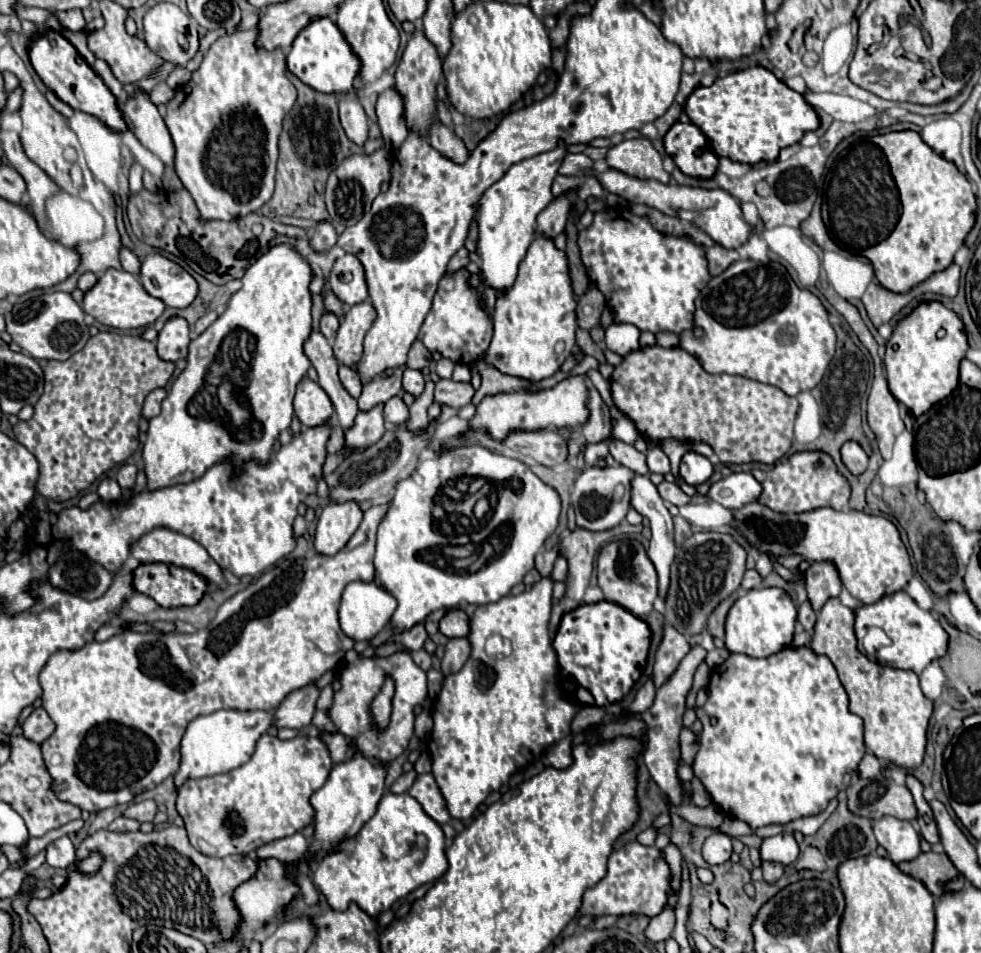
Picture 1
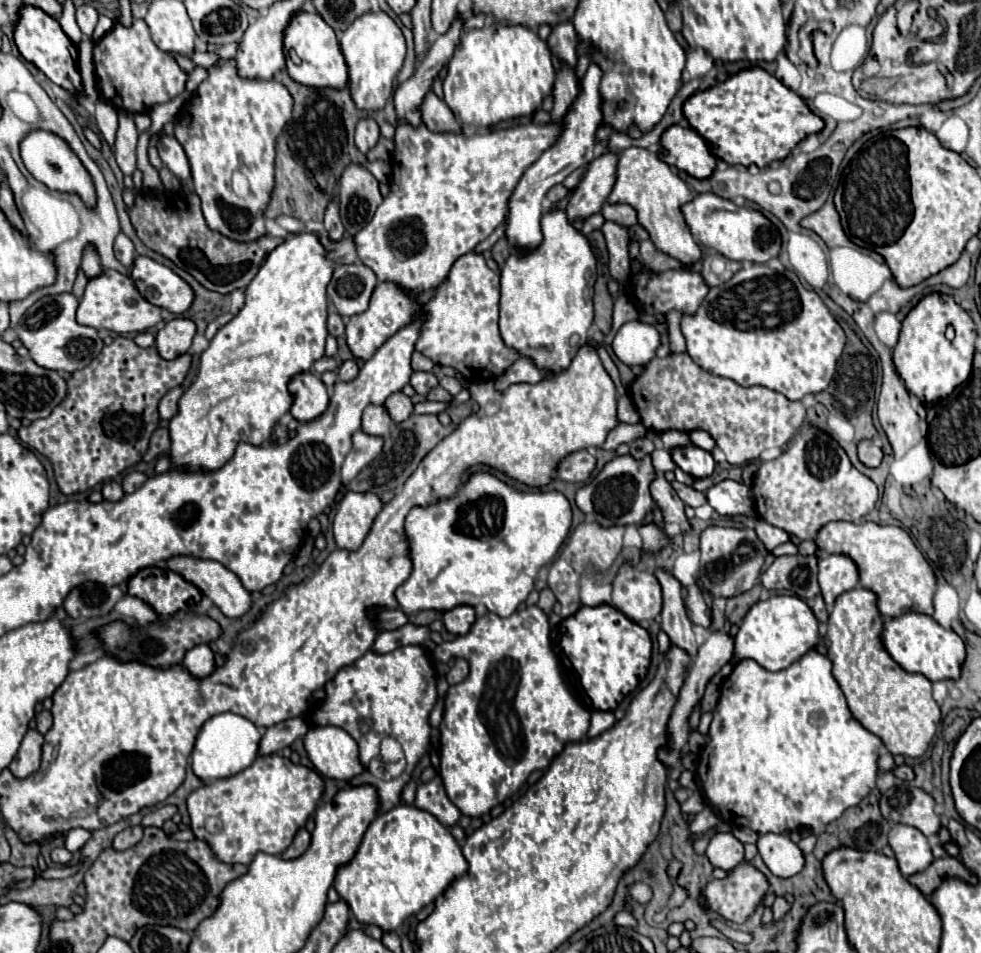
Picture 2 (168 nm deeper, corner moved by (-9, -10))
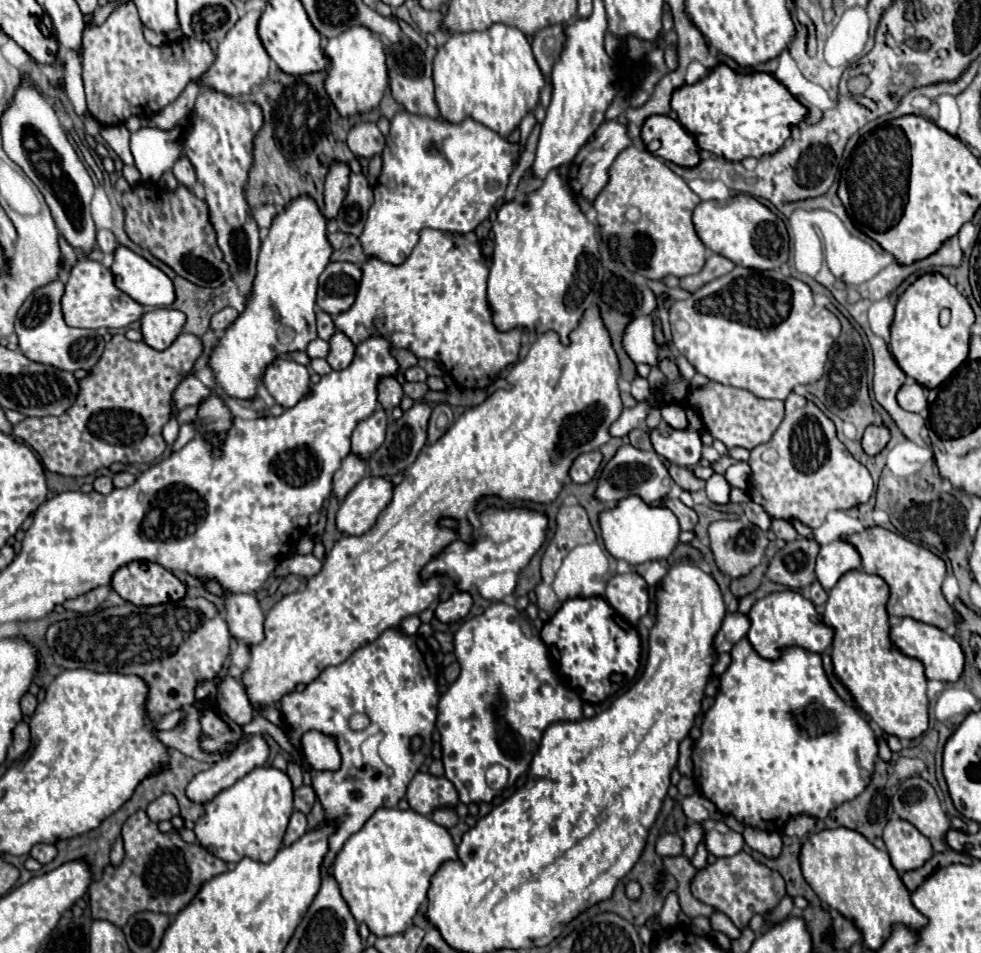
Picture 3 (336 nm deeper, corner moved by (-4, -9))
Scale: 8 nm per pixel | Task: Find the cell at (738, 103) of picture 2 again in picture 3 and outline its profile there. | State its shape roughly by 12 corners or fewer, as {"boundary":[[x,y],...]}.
{"boundary":[[714,67],[672,95],[700,149],[776,153],[808,109],[770,73]]}

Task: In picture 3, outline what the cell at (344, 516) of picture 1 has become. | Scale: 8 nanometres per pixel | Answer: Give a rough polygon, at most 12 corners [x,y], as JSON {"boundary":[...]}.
{"boundary":[[364,477],[340,503],[342,535],[364,535],[392,499],[392,483]]}

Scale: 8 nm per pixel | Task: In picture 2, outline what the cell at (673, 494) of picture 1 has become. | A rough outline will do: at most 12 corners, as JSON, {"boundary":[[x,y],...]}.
{"boundary":[[673,480],[673,488],[685,504],[697,508],[707,502],[693,486]]}

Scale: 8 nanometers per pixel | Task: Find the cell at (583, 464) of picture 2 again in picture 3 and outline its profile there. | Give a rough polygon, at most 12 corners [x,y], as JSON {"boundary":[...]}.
{"boundary":[[600,451],[574,459],[570,479],[588,483],[602,461]]}

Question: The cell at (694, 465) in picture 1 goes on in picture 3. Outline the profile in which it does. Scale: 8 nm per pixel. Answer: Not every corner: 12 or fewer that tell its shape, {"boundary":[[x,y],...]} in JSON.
{"boundary":[[694,409],[690,427],[676,431],[660,423],[650,431],[658,455],[680,467],[702,459],[700,427]]}

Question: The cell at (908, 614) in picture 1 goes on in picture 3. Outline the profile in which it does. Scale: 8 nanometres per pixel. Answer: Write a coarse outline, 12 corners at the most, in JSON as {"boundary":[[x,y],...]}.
{"boundary":[[904,617],[890,639],[928,679],[958,681],[964,653],[934,625]]}

